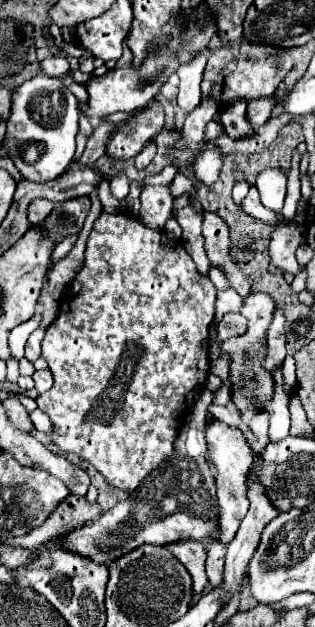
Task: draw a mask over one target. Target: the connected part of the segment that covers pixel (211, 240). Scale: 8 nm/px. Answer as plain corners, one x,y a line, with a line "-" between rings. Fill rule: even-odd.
217,213
203,215
203,239
211,265
223,271
229,287
233,287
241,297
247,297
251,293
251,279
241,273
239,263
231,257
229,225

